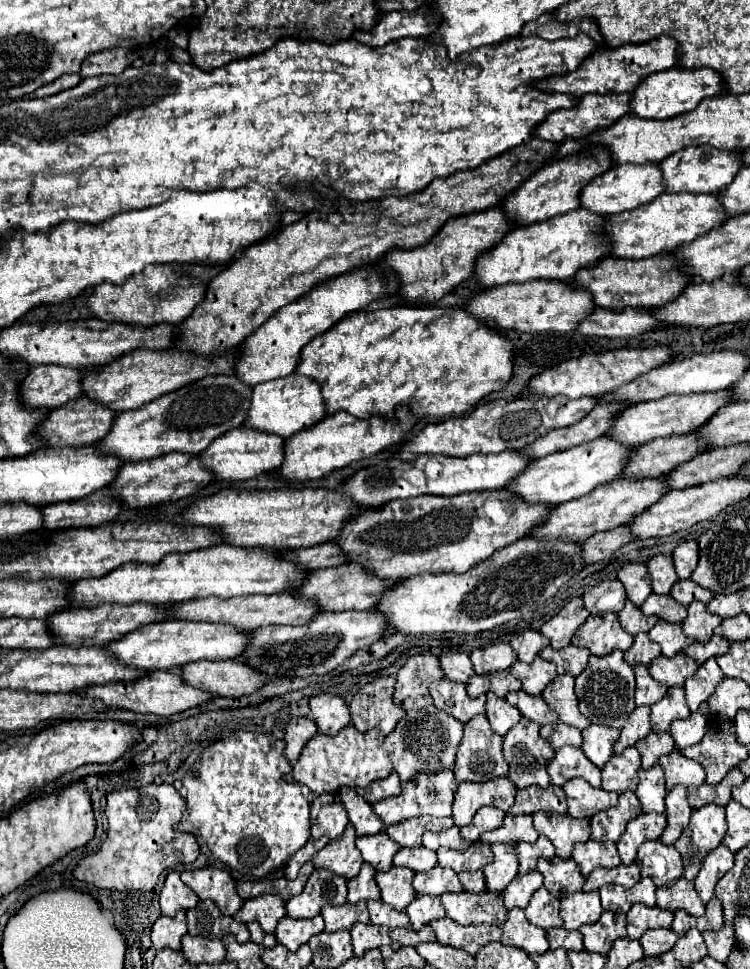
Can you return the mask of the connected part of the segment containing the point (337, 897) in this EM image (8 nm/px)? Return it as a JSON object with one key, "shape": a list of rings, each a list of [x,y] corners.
{"shape":[[[317,868],[309,876],[305,890],[299,896],[287,900],[287,916],[313,918],[327,902],[331,906],[341,906],[347,902],[347,878],[325,868]]]}

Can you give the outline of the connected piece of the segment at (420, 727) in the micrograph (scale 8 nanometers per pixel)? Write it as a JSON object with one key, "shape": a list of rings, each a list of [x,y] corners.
{"shape":[[[435,706],[423,710],[409,710],[405,720],[401,720],[393,734],[385,738],[385,748],[391,752],[393,768],[401,782],[411,780],[417,772],[437,772],[441,768],[451,768],[455,762],[457,746],[463,738],[463,724],[453,716],[437,710]]]}

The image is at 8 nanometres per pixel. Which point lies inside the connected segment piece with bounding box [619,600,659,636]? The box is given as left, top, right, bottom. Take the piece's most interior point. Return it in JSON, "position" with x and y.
{"position":[632,619]}

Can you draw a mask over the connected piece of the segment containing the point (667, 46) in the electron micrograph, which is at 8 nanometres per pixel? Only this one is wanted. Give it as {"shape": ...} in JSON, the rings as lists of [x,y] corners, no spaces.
{"shape":[[[659,36],[645,44],[625,44],[621,48],[605,48],[583,60],[583,64],[565,76],[547,78],[537,82],[543,90],[561,92],[575,98],[585,94],[617,94],[617,92],[633,92],[649,74],[669,70],[677,66],[677,40],[671,36]]]}

